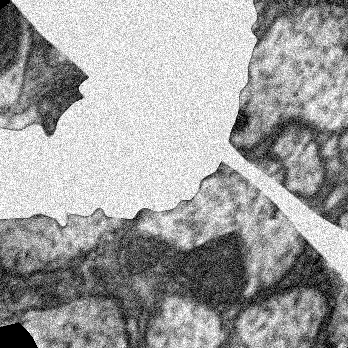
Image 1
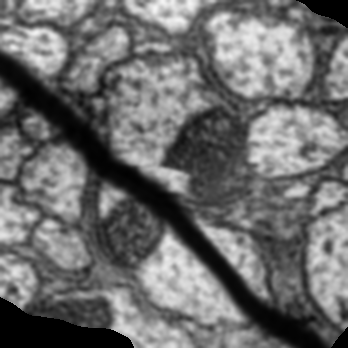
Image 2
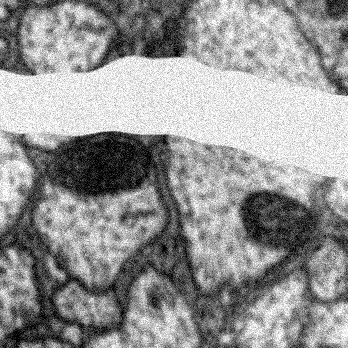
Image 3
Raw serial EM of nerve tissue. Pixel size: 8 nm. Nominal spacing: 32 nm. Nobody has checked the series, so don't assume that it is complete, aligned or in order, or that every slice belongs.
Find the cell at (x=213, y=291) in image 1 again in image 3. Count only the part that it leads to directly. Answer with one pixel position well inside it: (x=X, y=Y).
(x=98, y=205)

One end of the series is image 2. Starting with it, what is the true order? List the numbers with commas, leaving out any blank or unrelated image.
2, 3, 1

